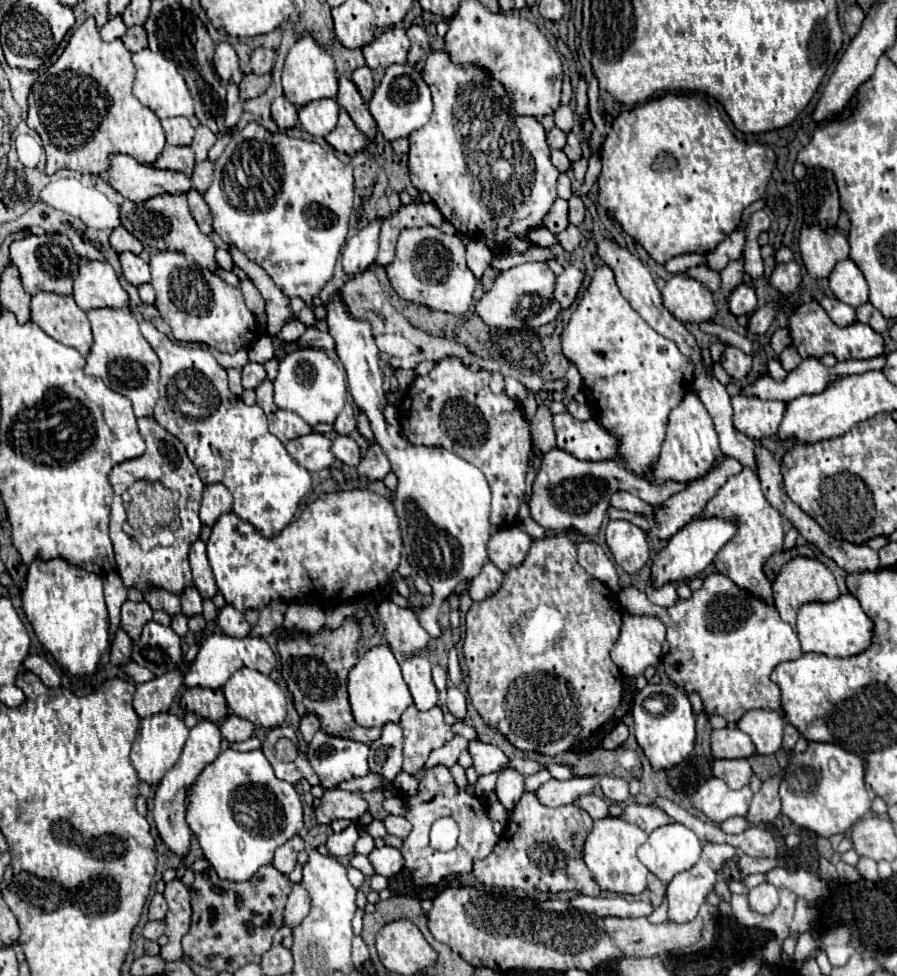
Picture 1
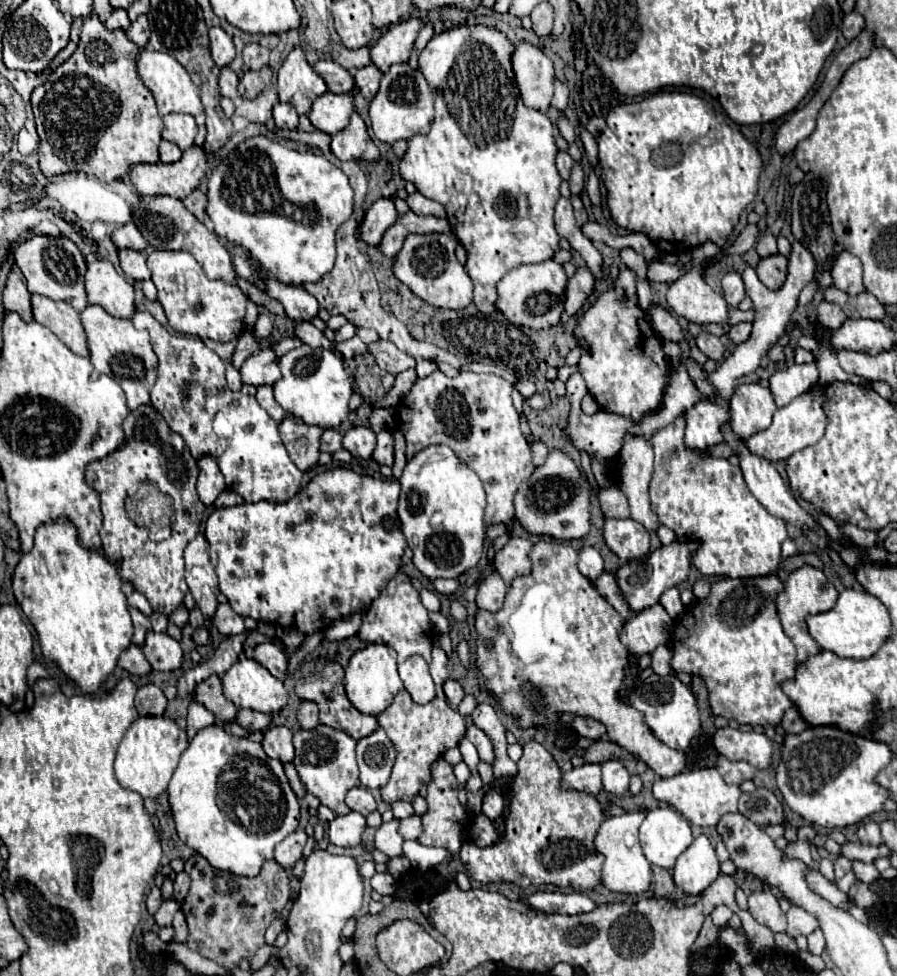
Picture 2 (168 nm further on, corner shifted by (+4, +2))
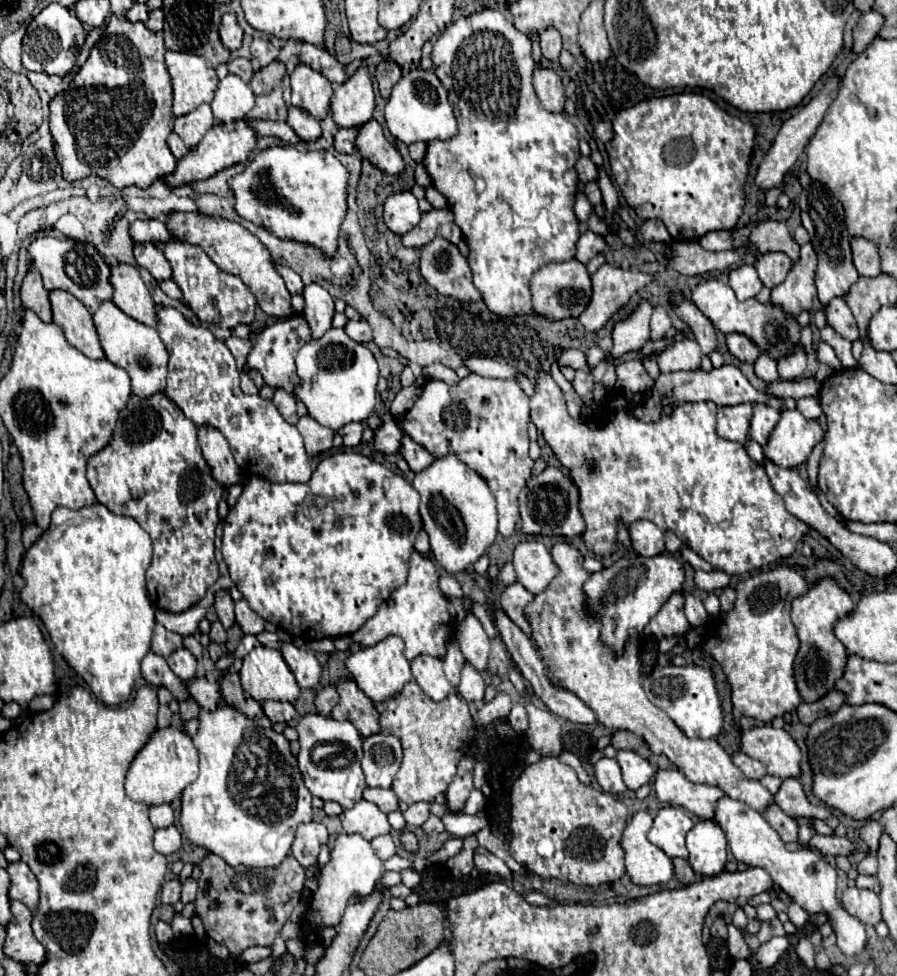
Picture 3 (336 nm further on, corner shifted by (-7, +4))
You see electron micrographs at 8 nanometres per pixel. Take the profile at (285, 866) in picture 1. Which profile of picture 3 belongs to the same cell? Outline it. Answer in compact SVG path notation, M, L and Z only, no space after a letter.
M310 821L298 827L296 841L292 845L292 855L300 861L302 867L312 867L318 859L320 847L328 841L328 829L322 823Z

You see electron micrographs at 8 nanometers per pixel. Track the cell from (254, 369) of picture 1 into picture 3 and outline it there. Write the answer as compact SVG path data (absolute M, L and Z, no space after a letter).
M290 315L288 319L278 321L278 323L270 325L270 327L264 327L262 331L250 333L248 339L252 341L252 349L250 349L248 357L246 357L244 369L246 371L250 371L250 369L260 371L266 385L272 387L272 389L286 389L288 393L294 393L294 389L302 383L300 377L296 375L294 357L296 357L298 349L312 339L310 327L308 327L304 315Z

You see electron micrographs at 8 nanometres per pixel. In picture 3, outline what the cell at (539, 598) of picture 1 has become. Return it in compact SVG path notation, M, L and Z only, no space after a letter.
M558 541L552 547L552 559L560 567L558 577L526 607L526 617L534 629L538 655L544 661L552 681L576 693L608 729L628 729L642 737L652 753L666 755L692 783L716 785L728 797L750 805L758 813L764 813L772 805L774 795L762 787L760 781L746 779L716 739L686 737L686 733L662 709L648 701L638 677L638 641L632 641L632 645L628 645L628 653L624 653L624 657L616 657L616 661L612 661L612 653L608 653L608 649L600 649L600 641L596 641L600 635L600 625L592 625L592 621L584 617L584 605L580 605L580 589L590 577L582 569L584 557L580 551L566 541Z

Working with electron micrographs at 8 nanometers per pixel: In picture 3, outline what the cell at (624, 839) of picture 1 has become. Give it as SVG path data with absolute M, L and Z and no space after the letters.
M638 811L628 821L622 837L622 849L626 851L626 871L636 885L666 883L674 875L672 859L646 839L650 827L652 817L646 811Z

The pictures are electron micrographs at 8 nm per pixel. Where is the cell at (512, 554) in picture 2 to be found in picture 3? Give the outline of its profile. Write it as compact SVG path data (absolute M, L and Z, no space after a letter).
M522 541L514 549L512 563L518 573L518 583L522 583L534 595L542 593L558 575L558 567L552 561L550 551L538 541Z

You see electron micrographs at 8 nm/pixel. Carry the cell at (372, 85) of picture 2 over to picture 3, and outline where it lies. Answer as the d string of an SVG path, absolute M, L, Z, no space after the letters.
M384 59L378 67L376 67L376 81L378 81L378 87L380 87L380 95L384 99L390 97L390 91L392 87L402 79L402 69L396 61L392 59Z

